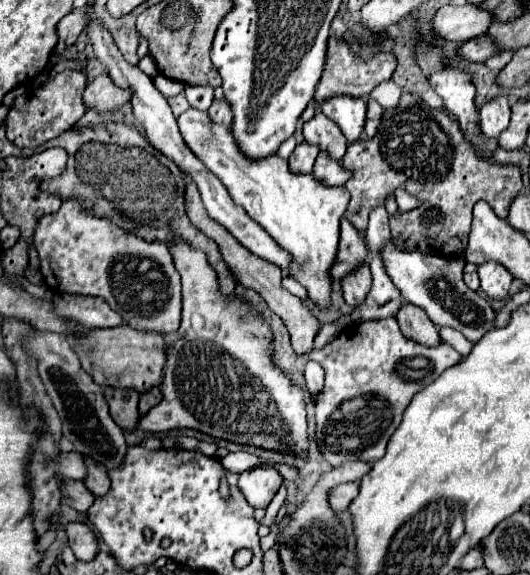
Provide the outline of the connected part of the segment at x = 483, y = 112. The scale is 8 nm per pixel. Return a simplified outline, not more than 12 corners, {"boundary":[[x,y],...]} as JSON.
{"boundary":[[507,96],[479,108],[481,132],[499,136],[509,126]]}

